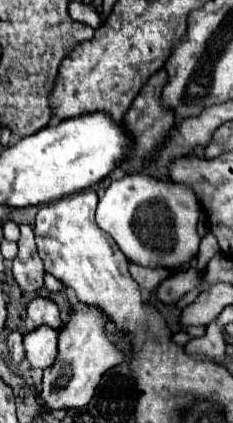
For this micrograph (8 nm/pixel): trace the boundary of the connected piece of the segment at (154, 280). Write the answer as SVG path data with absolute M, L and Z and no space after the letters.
M128 262L128 270L130 270L132 278L134 278L144 290L148 290L148 292L156 290L162 280L166 280L166 278L170 278L170 276L176 274L174 270L170 272L170 270L166 270L166 268L148 268L148 266L132 264L132 262Z

